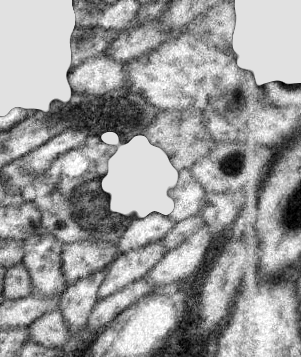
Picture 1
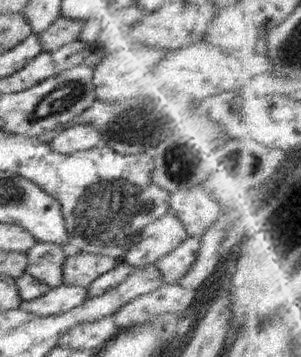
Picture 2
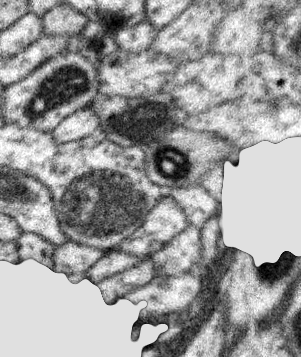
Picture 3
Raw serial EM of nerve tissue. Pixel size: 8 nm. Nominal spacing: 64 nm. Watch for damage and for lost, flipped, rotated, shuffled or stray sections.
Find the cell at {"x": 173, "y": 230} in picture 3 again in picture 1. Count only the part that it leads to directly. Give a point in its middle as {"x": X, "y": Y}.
{"x": 152, "y": 228}

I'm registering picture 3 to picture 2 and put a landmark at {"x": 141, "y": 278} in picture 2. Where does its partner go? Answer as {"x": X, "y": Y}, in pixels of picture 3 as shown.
{"x": 138, "y": 267}

